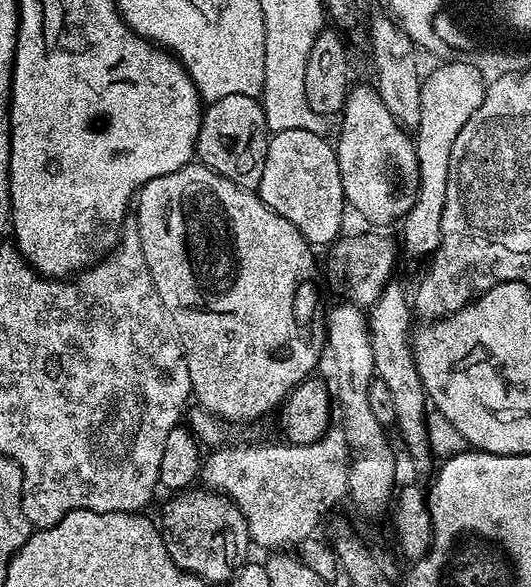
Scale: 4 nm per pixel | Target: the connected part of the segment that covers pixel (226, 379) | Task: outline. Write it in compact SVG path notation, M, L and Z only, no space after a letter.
M188 164L177 172L169 172L165 176L149 180L139 189L133 221L139 225L141 252L145 252L145 264L149 264L149 272L161 296L161 304L165 304L169 316L173 316L173 324L177 324L183 355L189 368L191 393L194 401L199 401L196 403L202 409L217 415L227 424L255 422L258 418L265 417L271 409L274 411L295 387L316 373L315 365L318 364L319 357L324 357L327 340L325 314L322 309L319 311L319 290L315 287L316 251L311 243L306 242L301 236L301 232L297 232L297 228L289 224L289 220L285 220L277 212L273 212L273 208L266 206L256 191L241 188L233 184L233 180L213 172L202 164Z

